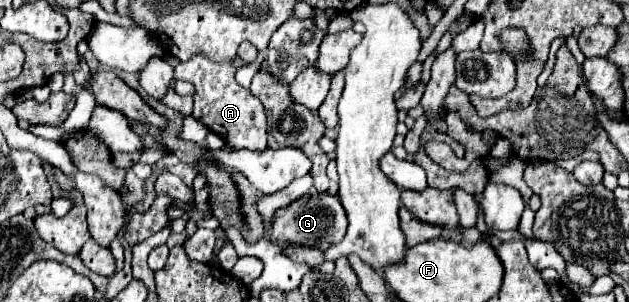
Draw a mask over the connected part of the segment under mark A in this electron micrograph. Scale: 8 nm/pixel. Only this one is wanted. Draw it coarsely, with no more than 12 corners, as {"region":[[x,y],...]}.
{"region":[[195,56],[193,116],[233,150],[267,146],[265,110],[231,60]]}

